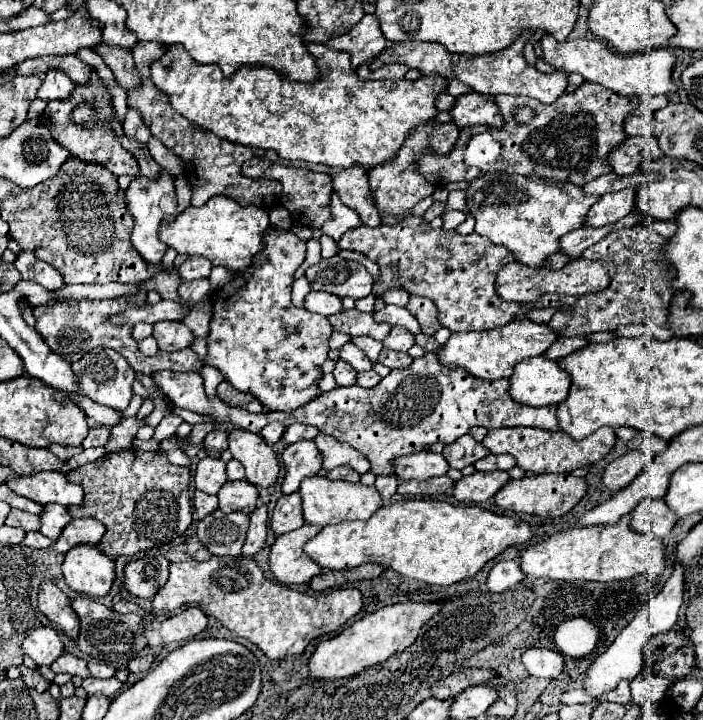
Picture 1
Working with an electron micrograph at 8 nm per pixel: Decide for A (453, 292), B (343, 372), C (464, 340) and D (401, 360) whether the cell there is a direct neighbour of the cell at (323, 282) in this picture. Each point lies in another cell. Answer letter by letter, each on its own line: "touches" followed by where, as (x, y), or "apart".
A: touches (372, 286)
B: apart
C: apart
D: apart

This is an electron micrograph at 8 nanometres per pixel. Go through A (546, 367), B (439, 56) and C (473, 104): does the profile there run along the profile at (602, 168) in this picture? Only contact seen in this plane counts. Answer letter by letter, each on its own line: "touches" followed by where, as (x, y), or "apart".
A: apart
B: touches (543, 103)
C: touches (500, 113)

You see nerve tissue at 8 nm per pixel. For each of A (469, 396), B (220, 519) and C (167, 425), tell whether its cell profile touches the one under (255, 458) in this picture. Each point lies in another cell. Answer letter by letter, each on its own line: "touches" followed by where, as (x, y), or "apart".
A: touches (246, 429)
B: apart
C: apart

